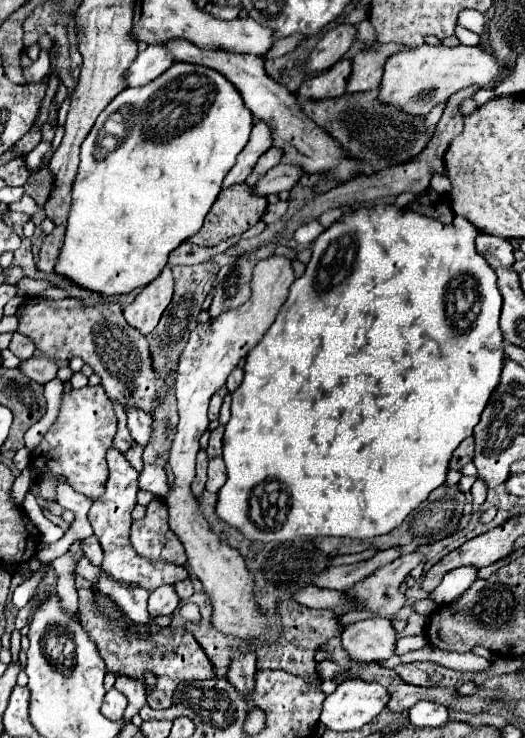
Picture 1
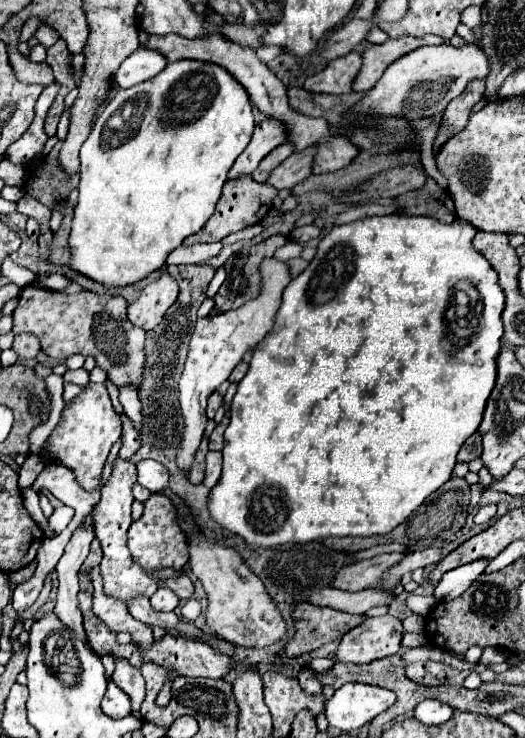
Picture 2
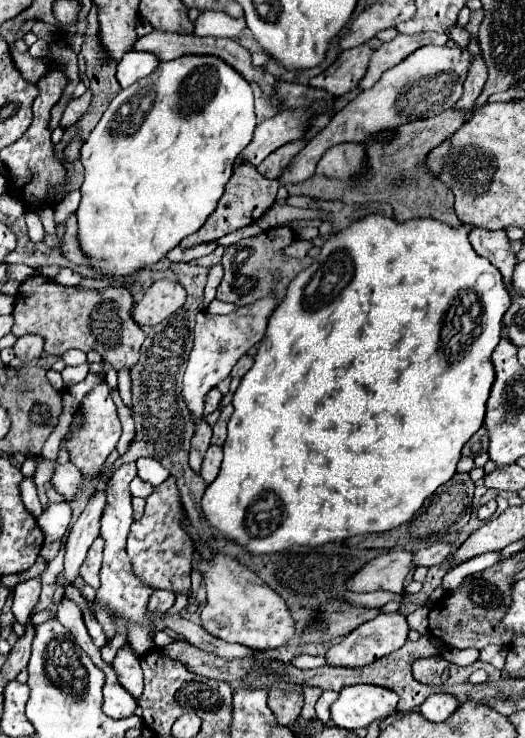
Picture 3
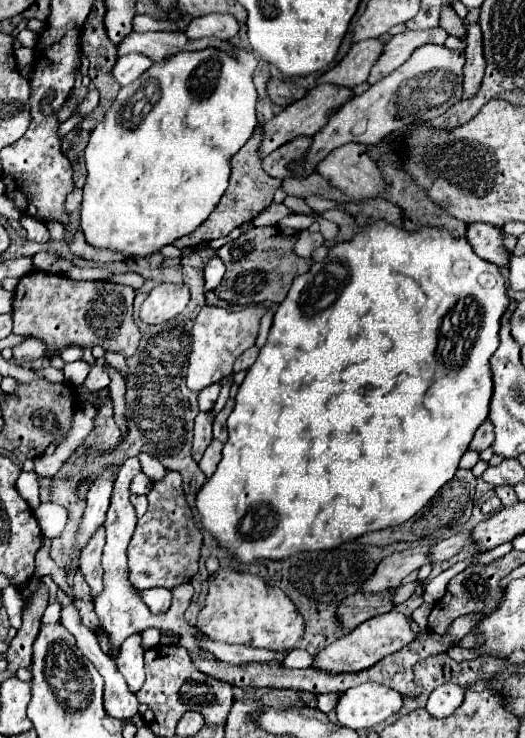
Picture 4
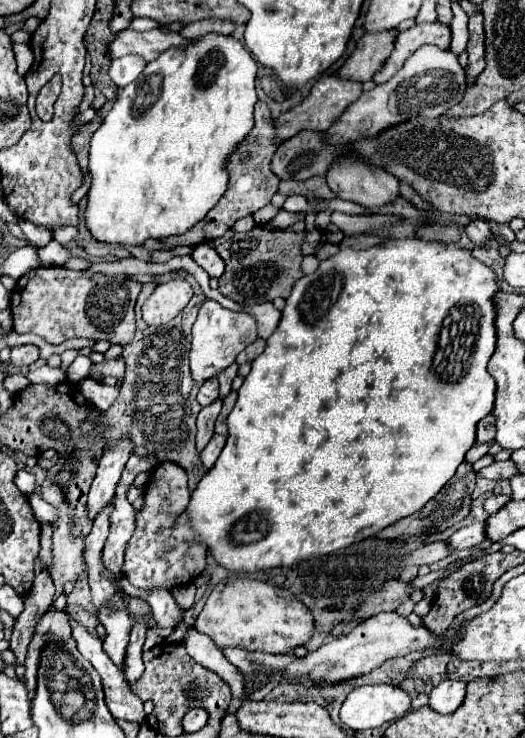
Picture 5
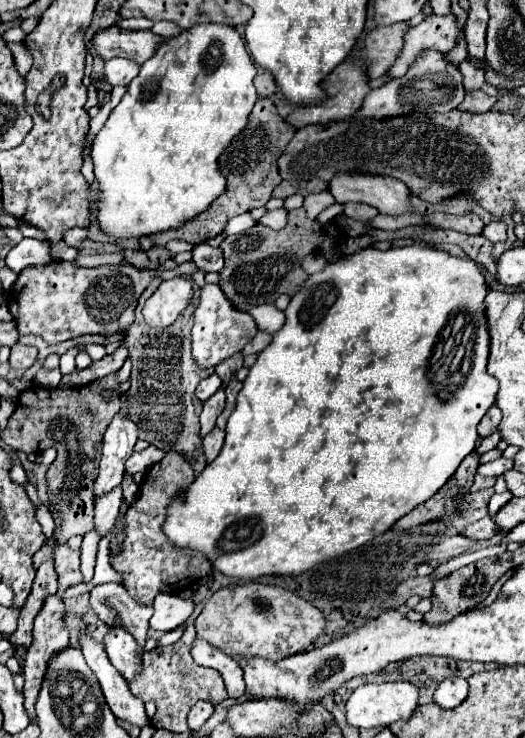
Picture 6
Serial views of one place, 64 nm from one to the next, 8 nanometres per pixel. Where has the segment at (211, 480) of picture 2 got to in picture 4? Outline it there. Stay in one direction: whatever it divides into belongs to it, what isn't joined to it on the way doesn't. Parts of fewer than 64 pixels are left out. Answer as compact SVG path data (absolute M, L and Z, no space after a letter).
M212 442L208 448L206 448L206 452L204 452L204 456L202 456L202 460L200 460L200 470L206 474L206 478L210 478L214 472L216 472L216 466L218 466L218 462L220 462L220 458L222 458L222 446L224 444L220 444L220 442Z

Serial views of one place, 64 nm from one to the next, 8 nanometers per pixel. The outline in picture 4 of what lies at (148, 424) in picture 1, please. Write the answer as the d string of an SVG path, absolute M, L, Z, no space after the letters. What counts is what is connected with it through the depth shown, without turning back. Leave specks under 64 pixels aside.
M107 352L104 357L107 363L116 368L116 370L122 374L122 378L128 382L128 366L126 366L124 356L113 352Z

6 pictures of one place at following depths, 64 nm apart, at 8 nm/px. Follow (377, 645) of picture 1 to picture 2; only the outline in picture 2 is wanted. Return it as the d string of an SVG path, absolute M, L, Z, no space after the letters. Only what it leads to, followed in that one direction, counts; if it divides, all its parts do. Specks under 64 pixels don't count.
M390 614L366 618L342 636L338 646L338 662L364 664L378 658L392 656L400 650L402 622Z

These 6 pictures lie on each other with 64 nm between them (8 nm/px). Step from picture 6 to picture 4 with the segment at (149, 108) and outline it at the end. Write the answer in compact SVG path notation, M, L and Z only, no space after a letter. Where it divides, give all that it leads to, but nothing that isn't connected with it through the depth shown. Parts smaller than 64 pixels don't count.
M200 50L200 52L184 52L176 54L172 58L166 58L164 62L154 64L148 72L144 72L138 80L134 80L130 86L122 88L112 102L112 110L108 108L104 114L104 120L94 128L90 134L90 142L84 150L84 162L86 162L86 184L84 184L84 200L80 206L80 226L84 232L84 238L90 246L98 250L112 250L120 252L124 260L136 260L136 258L150 258L152 254L160 252L160 248L174 244L178 238L192 234L216 208L220 202L224 190L228 188L228 176L230 176L230 160L232 156L248 142L256 128L256 88L252 82L252 72L258 66L258 58L252 52L242 52L240 58L232 58L230 54L224 54L220 50Z

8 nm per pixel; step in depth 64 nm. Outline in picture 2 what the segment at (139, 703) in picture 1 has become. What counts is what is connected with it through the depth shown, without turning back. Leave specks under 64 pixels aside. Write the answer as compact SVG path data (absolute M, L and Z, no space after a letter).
M116 660L116 670L114 670L112 680L120 690L124 690L130 696L132 712L138 712L142 702L144 702L144 696L146 696L144 678L142 678L140 670L134 668L134 666L128 666L128 662Z

